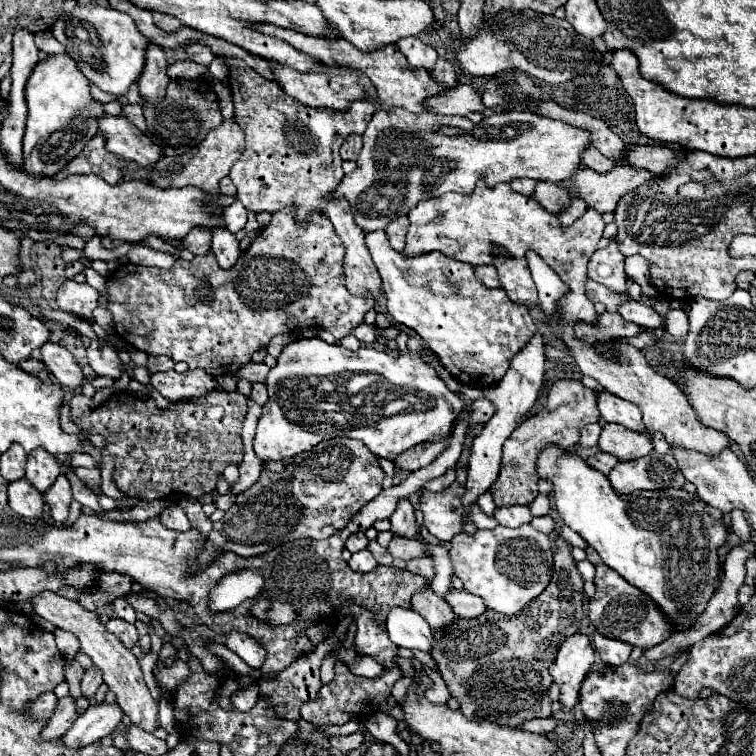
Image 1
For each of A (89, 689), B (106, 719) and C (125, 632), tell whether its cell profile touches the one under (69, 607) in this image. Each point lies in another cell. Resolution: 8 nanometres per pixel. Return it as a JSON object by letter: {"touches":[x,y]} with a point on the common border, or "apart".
{"A":{"touches":[100,671]},"B":{"touches":[119,707]},"C":{"touches":[117,636]}}

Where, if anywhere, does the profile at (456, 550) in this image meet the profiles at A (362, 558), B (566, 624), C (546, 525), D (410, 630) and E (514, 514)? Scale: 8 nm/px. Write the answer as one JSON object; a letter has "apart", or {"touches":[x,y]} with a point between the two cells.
{"A":"apart","B":{"touches":[535,597]},"C":{"touches":[537,529]},"D":"apart","E":{"touches":[513,527]}}

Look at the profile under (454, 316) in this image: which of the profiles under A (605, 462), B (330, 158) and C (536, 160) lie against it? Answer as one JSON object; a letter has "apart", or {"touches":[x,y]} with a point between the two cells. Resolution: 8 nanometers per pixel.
{"A":"apart","B":{"touches":[373,262]},"C":{"touches":[375,229]}}

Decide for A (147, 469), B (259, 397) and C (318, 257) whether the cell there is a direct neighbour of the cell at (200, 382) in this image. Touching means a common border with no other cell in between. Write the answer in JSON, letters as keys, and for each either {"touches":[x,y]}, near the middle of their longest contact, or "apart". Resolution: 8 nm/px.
{"A":{"touches":[193,397]},"B":"apart","C":{"touches":[203,371]}}

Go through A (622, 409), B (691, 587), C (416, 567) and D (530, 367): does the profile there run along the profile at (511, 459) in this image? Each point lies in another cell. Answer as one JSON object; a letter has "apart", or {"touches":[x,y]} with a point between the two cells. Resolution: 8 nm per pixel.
{"A":{"touches":[597,405]},"B":{"touches":[539,451]},"C":"apart","D":{"touches":[501,452]}}

